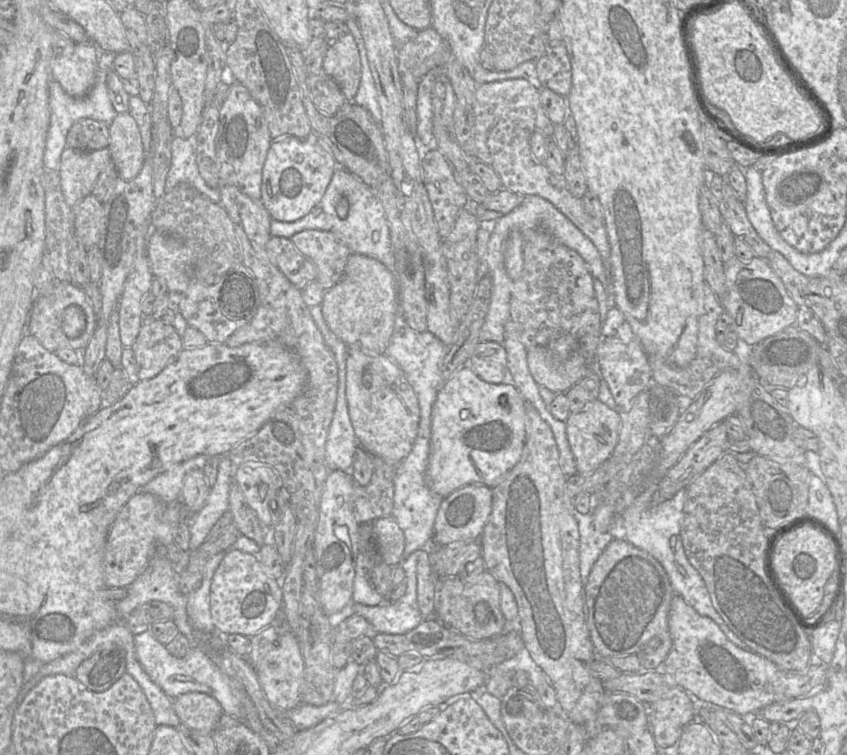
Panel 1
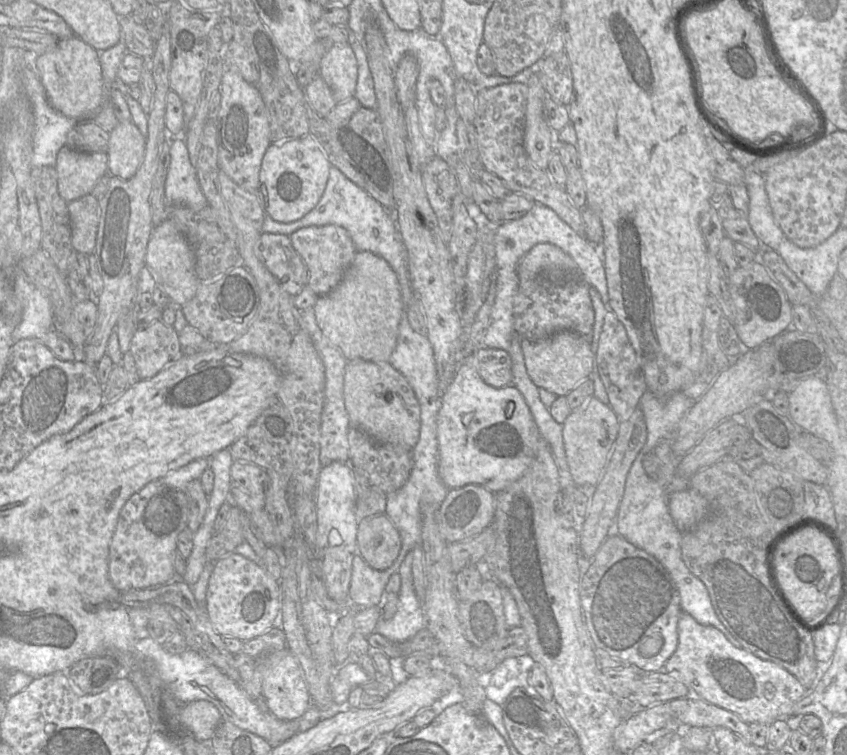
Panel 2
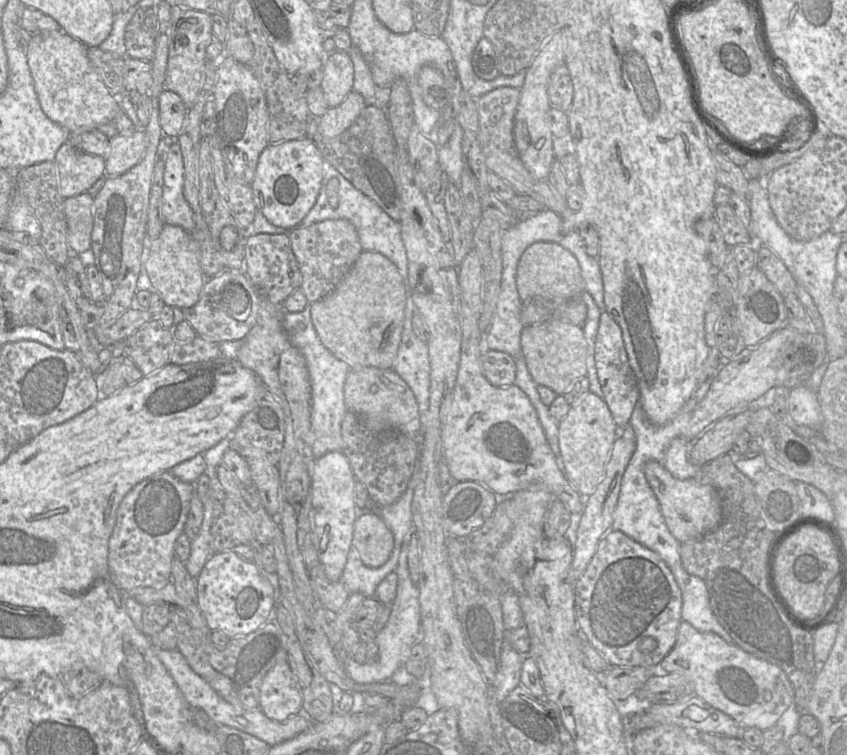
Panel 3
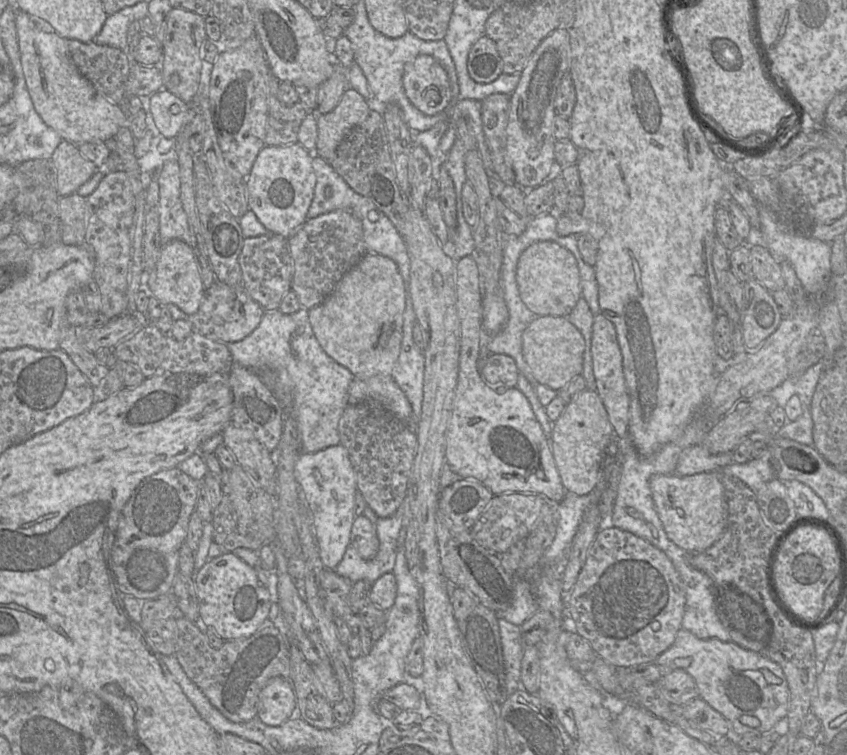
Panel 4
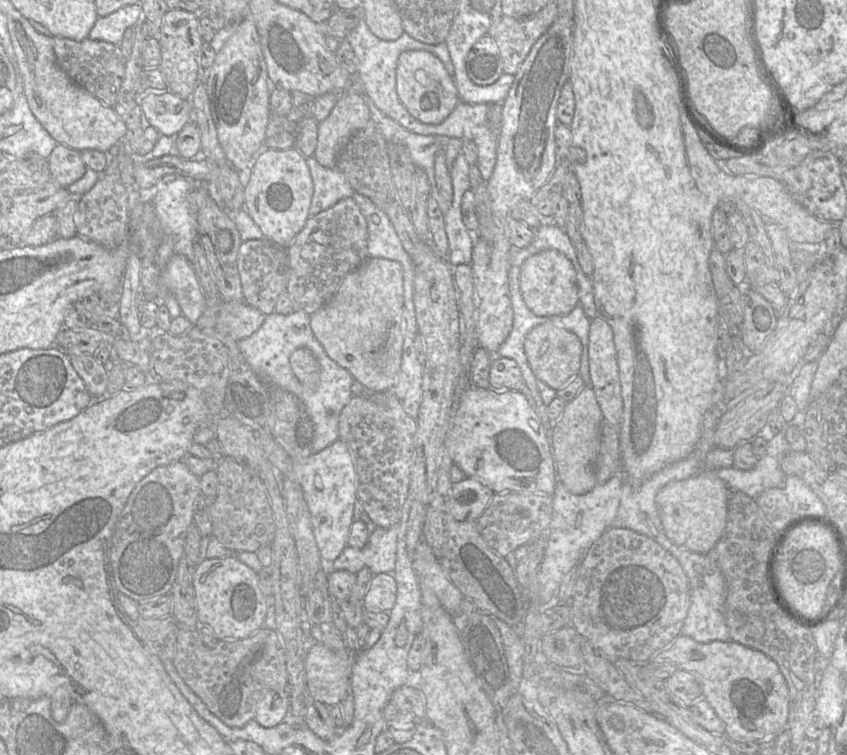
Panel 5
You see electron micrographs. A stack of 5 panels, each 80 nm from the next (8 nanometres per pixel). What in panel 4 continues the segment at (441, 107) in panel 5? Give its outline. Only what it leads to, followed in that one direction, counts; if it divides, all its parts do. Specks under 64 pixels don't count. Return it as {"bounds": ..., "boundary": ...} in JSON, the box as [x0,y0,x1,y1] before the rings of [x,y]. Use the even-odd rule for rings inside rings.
{"bounds":[402,55,452,115],"boundary":[[[419,55],[407,63],[402,83],[410,102],[426,115],[436,115],[452,103],[448,75],[430,55]]]}

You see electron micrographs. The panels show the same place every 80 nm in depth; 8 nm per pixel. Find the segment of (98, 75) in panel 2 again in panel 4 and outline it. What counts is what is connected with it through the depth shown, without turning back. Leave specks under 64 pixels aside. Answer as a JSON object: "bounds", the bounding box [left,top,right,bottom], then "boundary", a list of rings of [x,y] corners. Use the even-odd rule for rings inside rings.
{"bounds":[15,9,130,145],"boundary":[[[17,9],[15,24],[23,74],[34,109],[43,122],[63,140],[76,145],[106,141],[114,137],[121,127],[130,127],[130,120],[122,107],[115,104],[94,88],[73,63],[68,39],[55,31],[40,31],[31,15]]]}

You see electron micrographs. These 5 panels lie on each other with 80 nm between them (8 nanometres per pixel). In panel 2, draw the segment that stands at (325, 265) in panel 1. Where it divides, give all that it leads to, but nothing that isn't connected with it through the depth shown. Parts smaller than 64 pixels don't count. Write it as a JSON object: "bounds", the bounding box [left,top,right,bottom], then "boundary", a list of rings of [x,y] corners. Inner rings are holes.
{"bounds":[290,225,357,296],"boundary":[[[337,225],[305,227],[294,232],[290,239],[309,270],[307,285],[317,296],[328,294],[339,285],[357,253],[348,231]]]}

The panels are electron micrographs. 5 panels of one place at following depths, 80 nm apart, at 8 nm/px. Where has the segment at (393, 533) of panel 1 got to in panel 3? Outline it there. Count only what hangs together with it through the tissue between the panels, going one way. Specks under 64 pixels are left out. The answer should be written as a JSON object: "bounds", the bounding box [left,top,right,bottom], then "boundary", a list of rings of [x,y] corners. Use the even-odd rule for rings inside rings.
{"bounds":[352,511,394,568],"boundary":[[[361,511],[354,524],[352,546],[370,568],[383,566],[394,549],[394,536],[381,517]]]}

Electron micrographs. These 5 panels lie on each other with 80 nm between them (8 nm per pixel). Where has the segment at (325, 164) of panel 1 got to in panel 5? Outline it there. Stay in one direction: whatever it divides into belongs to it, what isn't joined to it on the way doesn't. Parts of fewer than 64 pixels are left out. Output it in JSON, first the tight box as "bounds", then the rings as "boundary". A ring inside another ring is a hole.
{"bounds":[244,147,314,248],"boundary":[[[265,147],[256,158],[245,187],[244,208],[265,238],[283,248],[291,245],[309,218],[314,184],[306,158],[296,147],[285,150]]]}

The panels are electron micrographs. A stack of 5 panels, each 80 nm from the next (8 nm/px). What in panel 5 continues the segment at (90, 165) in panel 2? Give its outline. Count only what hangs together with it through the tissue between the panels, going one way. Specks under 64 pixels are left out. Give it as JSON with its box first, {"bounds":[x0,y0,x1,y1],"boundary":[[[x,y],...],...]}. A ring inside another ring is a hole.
{"bounds":[47,144,86,188],"boundary":[[[57,144],[47,160],[52,178],[63,188],[80,179],[86,172],[81,153],[64,144]]]}

